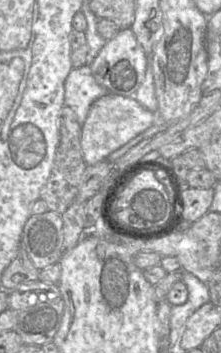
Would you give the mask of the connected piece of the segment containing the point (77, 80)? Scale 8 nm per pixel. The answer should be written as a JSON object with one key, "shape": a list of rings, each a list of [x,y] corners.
{"shape":[[[88,65],[73,68],[65,79],[64,89],[64,105],[74,111],[81,126],[92,104],[110,93],[96,81]]]}

